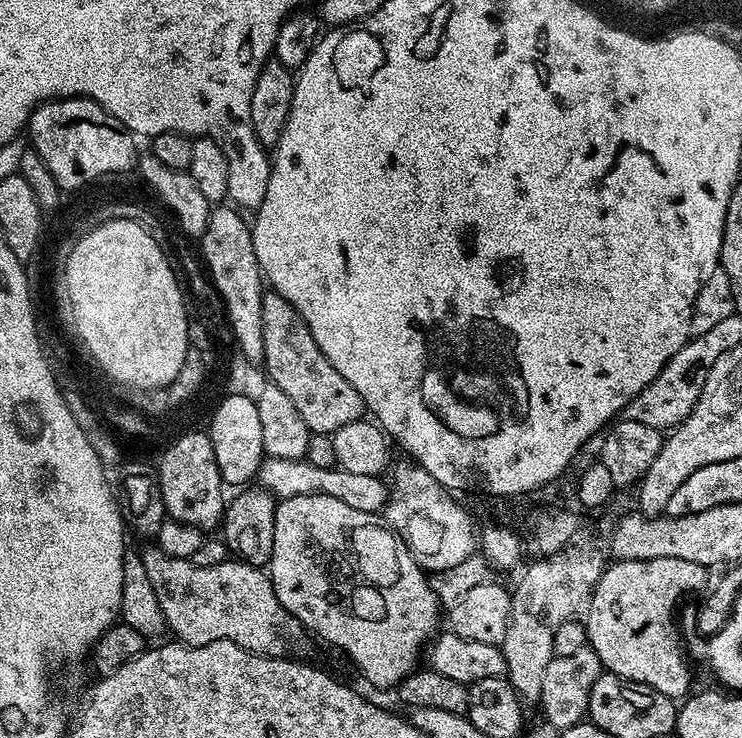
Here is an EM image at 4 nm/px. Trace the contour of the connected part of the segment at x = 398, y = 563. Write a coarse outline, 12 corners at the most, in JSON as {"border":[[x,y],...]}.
{"border":[[326,494],[274,514],[278,602],[376,688],[442,609],[391,527]]}

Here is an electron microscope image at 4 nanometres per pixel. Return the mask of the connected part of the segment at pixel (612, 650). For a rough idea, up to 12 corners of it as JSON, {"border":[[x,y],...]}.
{"border":[[686,558],[609,563],[586,601],[607,671],[687,697]]}

